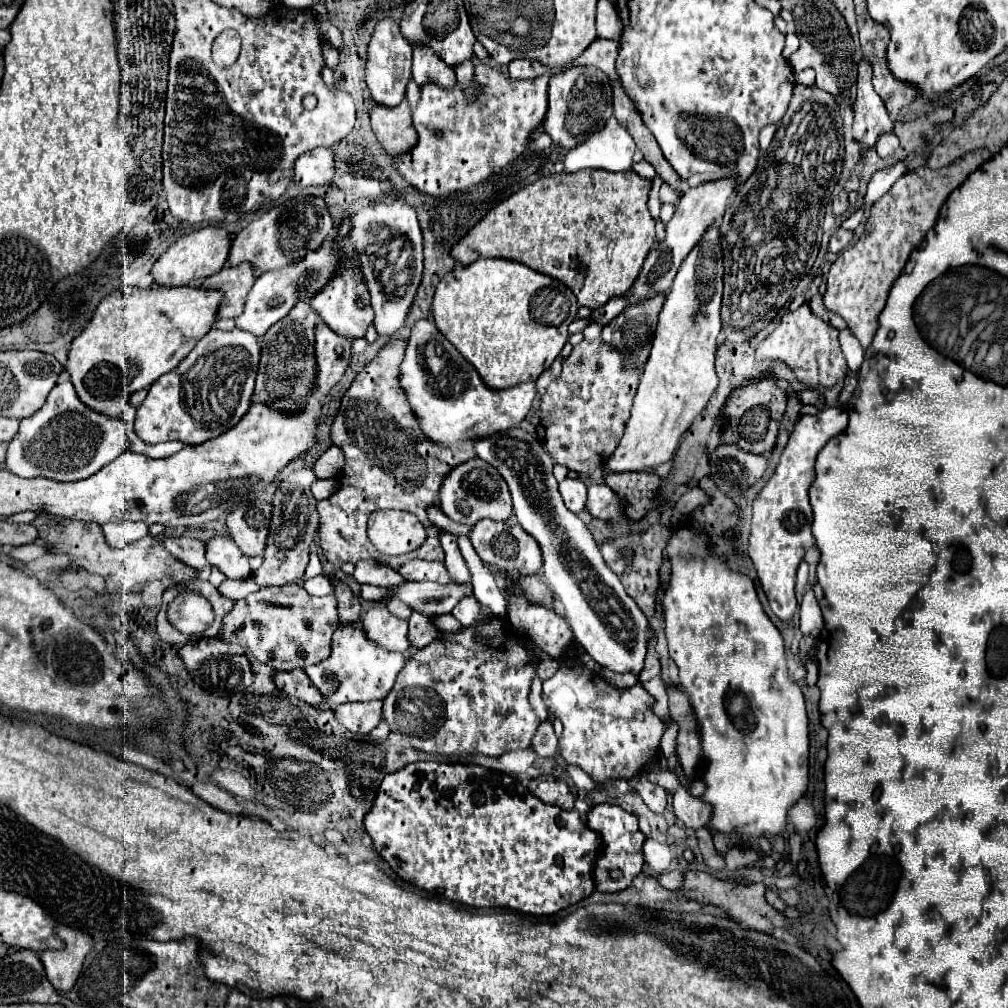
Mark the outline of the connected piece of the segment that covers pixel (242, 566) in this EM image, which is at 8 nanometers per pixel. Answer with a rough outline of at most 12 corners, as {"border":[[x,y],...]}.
{"border":[[231,538],[207,542],[207,560],[231,580],[251,576],[249,558]]}

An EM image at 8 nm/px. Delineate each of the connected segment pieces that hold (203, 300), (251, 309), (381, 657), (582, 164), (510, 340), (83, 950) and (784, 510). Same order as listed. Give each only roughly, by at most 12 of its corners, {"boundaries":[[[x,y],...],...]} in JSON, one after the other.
{"boundaries":[[[119,288],[73,340],[79,398],[121,416],[213,328],[221,292]],[[329,240],[261,274],[237,328],[261,338],[333,276]],[[365,636],[333,638],[305,668],[331,706],[383,700],[405,658]],[[617,118],[565,154],[565,172],[631,170],[635,142]],[[505,258],[437,284],[439,332],[489,388],[533,382],[573,292]],[[57,928],[61,950],[41,952],[47,980],[69,992],[81,972],[91,938]],[[847,412],[803,416],[753,502],[749,558],[781,620],[813,546],[817,452]]]}

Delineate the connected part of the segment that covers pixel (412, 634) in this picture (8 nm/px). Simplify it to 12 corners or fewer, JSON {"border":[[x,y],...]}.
{"border":[[421,612],[409,618],[409,644],[423,648],[439,632]]}

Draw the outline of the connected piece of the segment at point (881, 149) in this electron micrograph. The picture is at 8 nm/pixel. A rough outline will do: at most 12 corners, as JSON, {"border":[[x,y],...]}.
{"border":[[883,134],[877,140],[879,156],[889,156],[897,150],[899,138]]}

